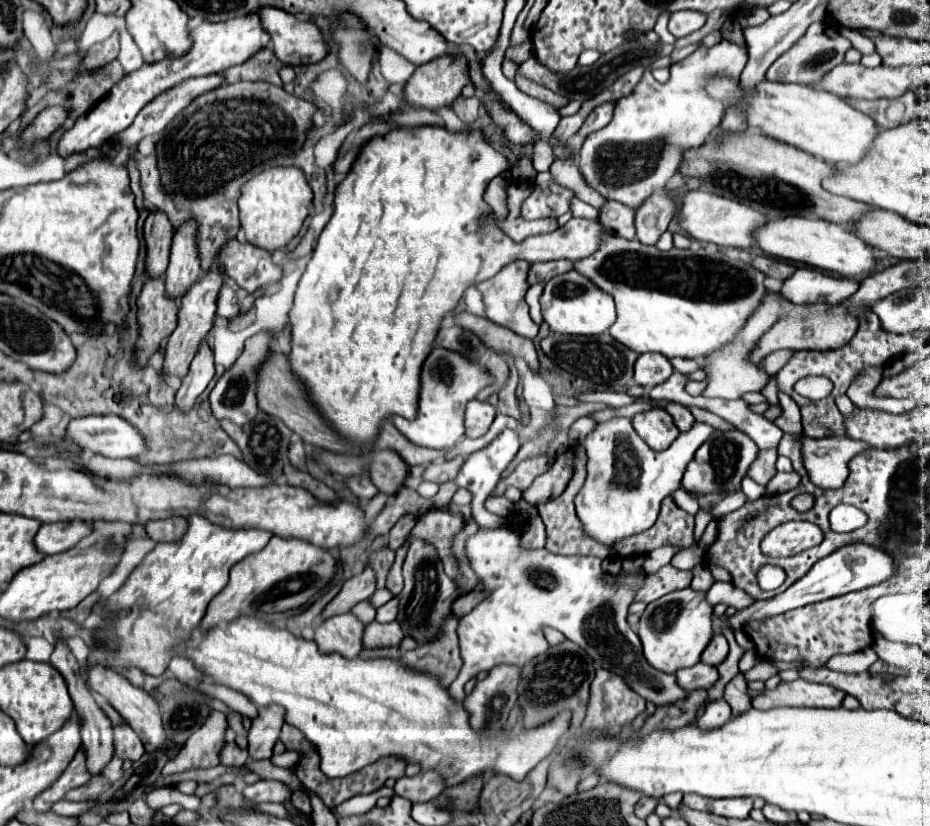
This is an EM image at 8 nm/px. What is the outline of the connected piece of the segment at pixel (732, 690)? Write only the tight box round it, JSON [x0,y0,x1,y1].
[724,673,752,715]

